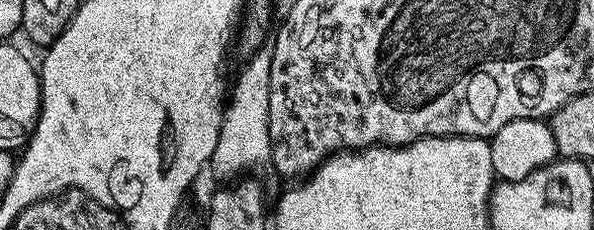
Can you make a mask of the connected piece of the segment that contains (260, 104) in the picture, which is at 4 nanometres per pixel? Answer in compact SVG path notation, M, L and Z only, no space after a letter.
M264 40L263 44L247 59L247 66L233 81L229 100L223 110L221 135L217 135L217 147L209 162L210 172L219 177L235 179L247 175L250 169L259 169L271 160L271 140L269 139L269 83L273 63L274 40Z

